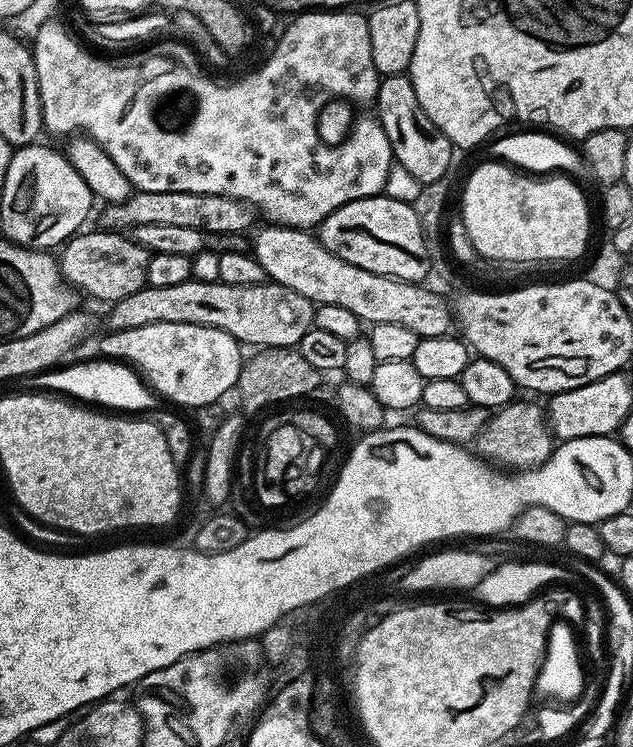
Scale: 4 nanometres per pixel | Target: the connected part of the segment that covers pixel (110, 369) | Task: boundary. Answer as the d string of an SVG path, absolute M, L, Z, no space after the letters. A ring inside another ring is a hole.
M96 358L93 364L72 364L69 368L64 367L57 367L39 376L29 376L26 384L36 388L32 390L47 390L52 394L63 394L73 401L87 402L92 406L103 406L105 409L115 410L120 414L144 414L153 407L152 389L129 365L123 362Z

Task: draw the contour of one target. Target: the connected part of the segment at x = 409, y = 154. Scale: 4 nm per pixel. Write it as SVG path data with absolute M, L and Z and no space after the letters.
M385 76L381 79L374 101L374 115L380 121L382 130L386 130L386 138L390 138L395 163L414 174L421 186L438 182L449 175L447 172L452 164L454 145L440 133L434 122L430 122L430 118L426 118L426 110L418 106L418 94L414 94L409 76Z

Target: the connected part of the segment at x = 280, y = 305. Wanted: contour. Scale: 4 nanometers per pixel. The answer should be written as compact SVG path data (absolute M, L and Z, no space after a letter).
M195 279L178 282L178 286L158 286L139 288L134 294L115 301L108 312L108 325L111 331L134 330L134 326L150 326L154 322L186 322L214 326L218 330L226 330L241 345L253 344L253 349L262 348L296 348L302 334L314 327L314 305L310 298L298 294L298 290L290 290L281 284L265 282L254 286L230 286L219 280L202 282Z

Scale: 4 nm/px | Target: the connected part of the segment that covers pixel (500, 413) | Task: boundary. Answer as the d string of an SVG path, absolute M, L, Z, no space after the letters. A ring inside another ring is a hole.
M523 398L513 400L504 408L495 409L474 441L476 455L500 470L536 468L551 458L553 447L554 437L548 426L545 409Z

